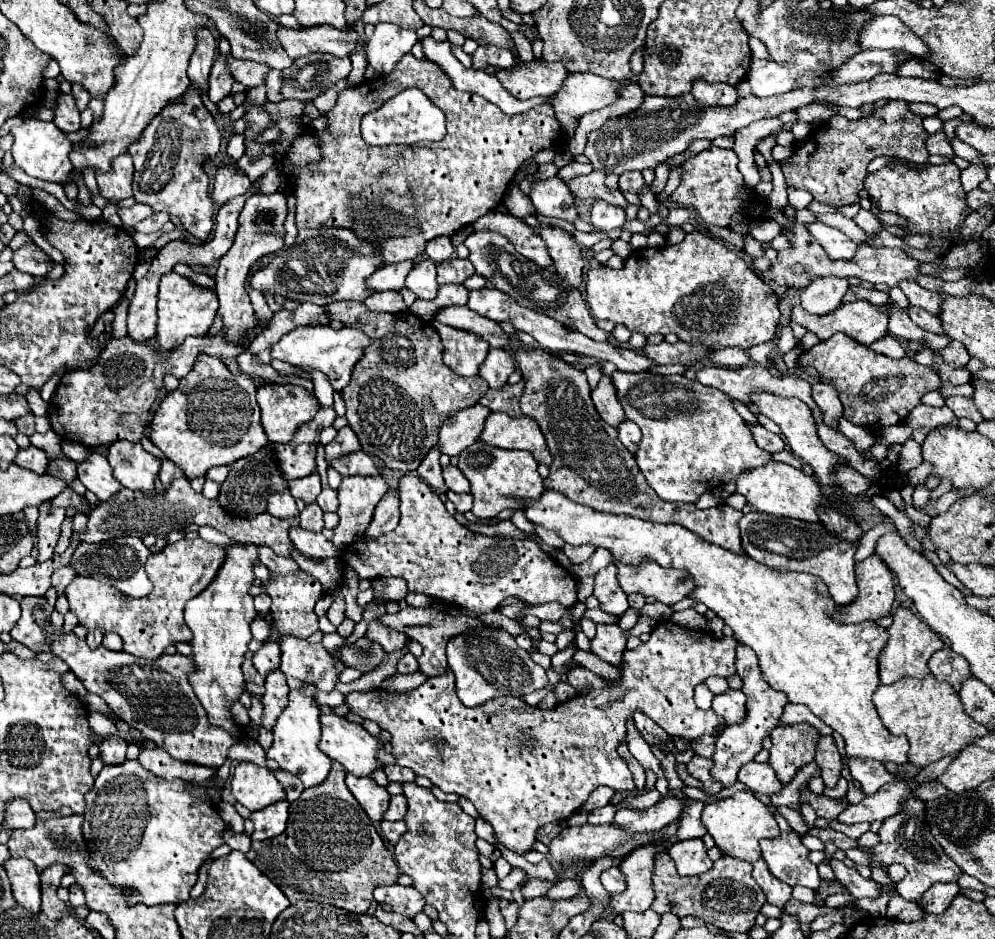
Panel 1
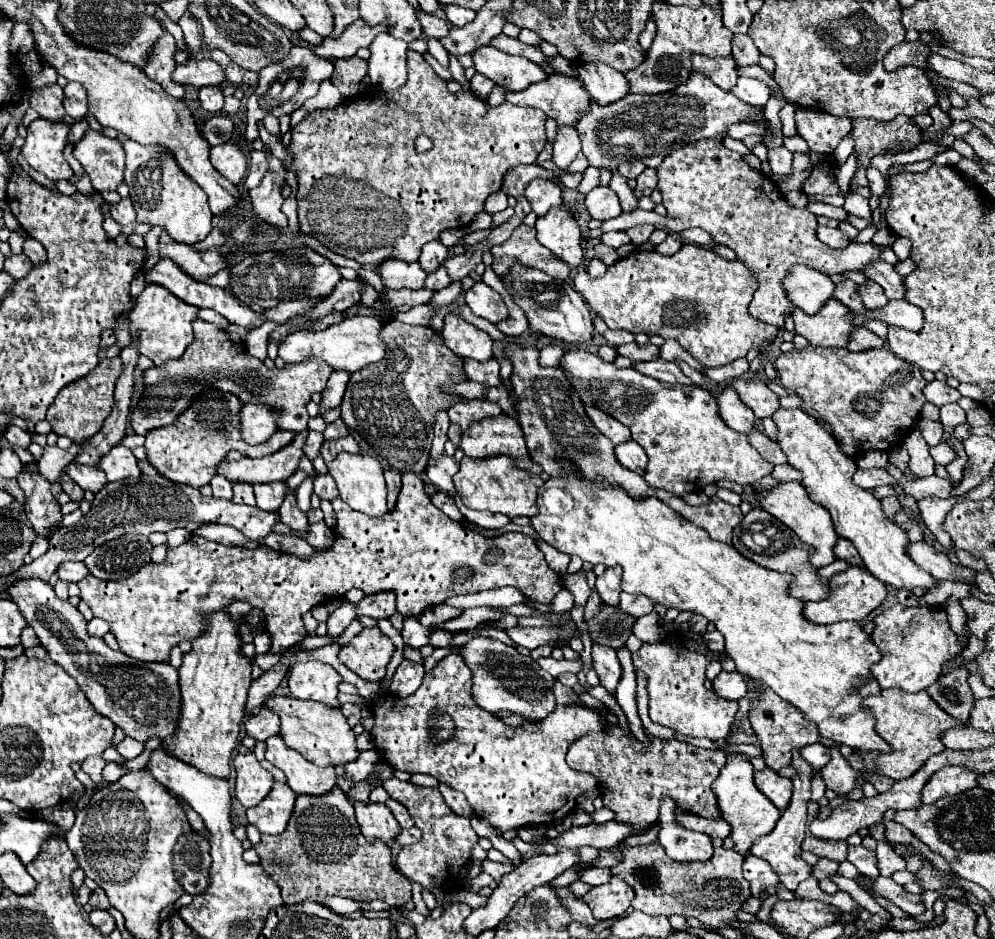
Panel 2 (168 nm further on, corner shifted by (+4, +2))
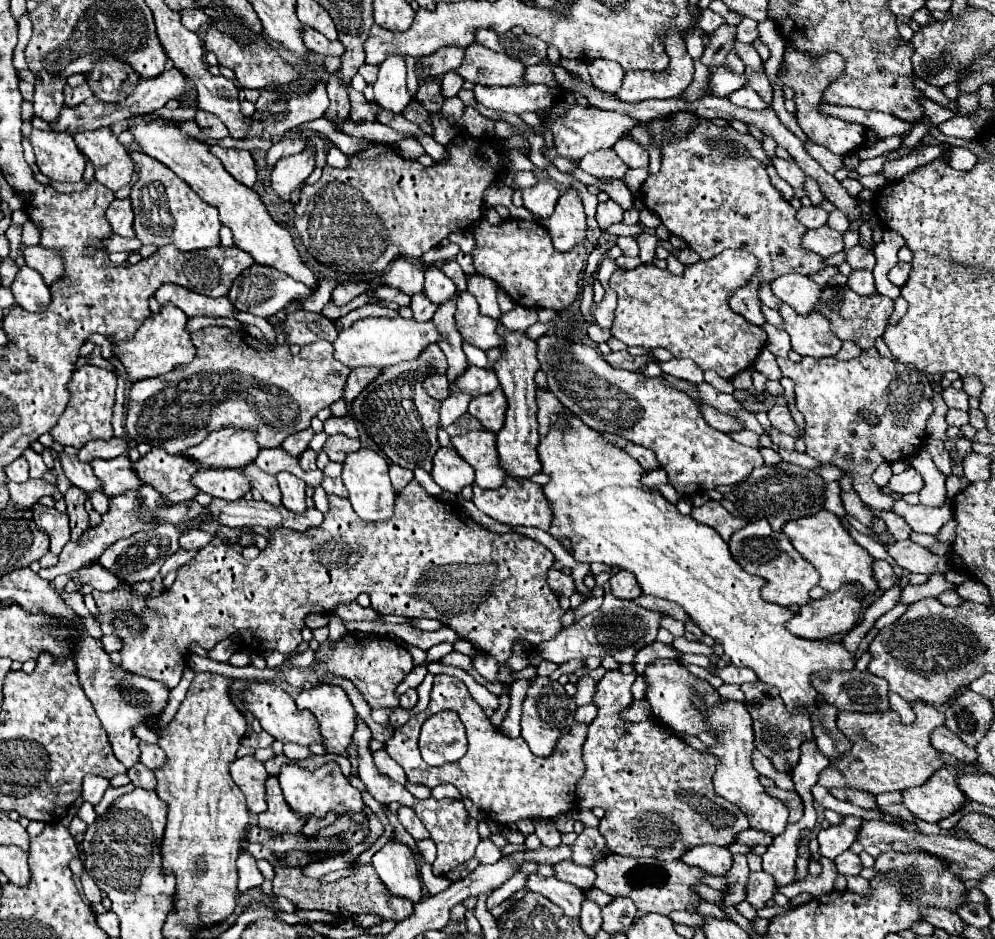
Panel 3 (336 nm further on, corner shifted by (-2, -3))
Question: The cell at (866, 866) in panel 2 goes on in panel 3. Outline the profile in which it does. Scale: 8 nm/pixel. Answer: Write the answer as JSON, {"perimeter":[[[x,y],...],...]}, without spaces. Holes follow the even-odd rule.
{"perimeter":[[[853,851],[841,853],[841,855],[835,859],[835,865],[837,865],[837,871],[843,873],[843,875],[859,875],[861,869],[863,869],[861,859],[859,859]]]}

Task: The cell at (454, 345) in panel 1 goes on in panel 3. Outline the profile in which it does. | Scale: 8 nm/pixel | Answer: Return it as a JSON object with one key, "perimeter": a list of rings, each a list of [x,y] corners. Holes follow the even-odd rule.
{"perimeter":[[[463,291],[457,295],[455,321],[459,325],[463,339],[469,341],[471,345],[475,345],[483,351],[487,351],[491,347],[501,347],[503,341],[497,335],[499,321],[481,315],[479,307],[477,307],[477,299],[469,291]]]}

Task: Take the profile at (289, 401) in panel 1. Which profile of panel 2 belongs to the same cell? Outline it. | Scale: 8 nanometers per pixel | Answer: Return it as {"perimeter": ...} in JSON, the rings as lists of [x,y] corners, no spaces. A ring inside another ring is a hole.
{"perimeter":[[[245,404],[241,412],[241,436],[245,436],[245,442],[261,444],[269,440],[279,430],[277,412],[279,410],[273,410],[273,406],[267,404]]]}

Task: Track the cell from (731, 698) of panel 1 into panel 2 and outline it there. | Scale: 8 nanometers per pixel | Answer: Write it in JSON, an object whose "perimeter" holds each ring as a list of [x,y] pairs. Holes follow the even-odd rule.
{"perimeter":[[[723,670],[713,682],[713,692],[725,700],[741,700],[747,694],[743,674]]]}

